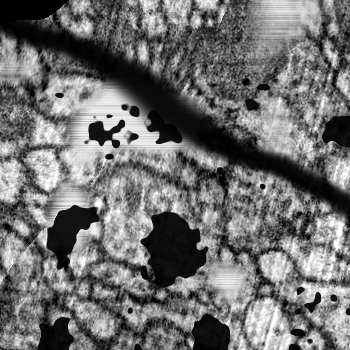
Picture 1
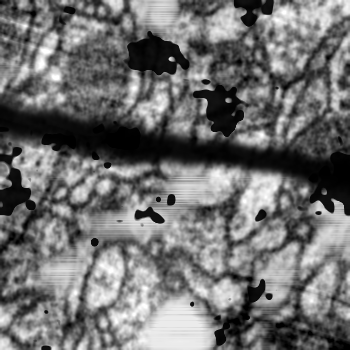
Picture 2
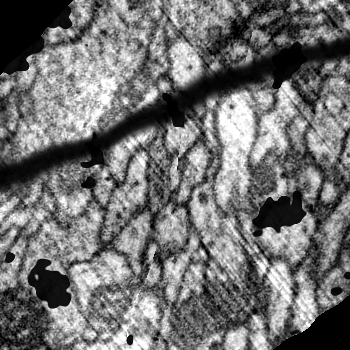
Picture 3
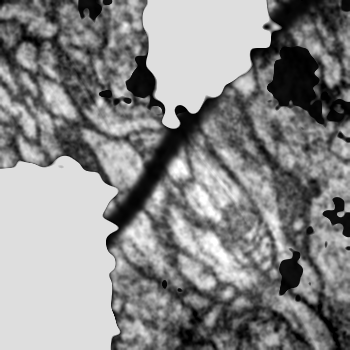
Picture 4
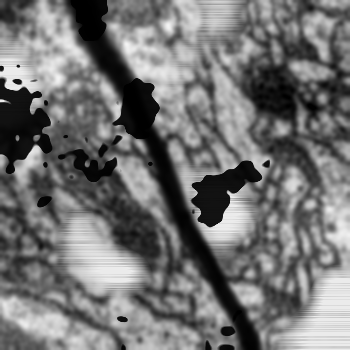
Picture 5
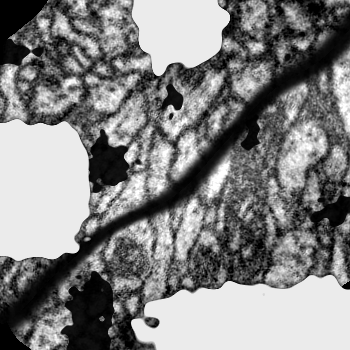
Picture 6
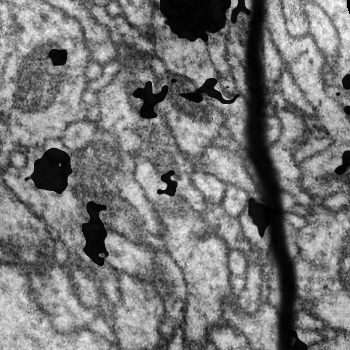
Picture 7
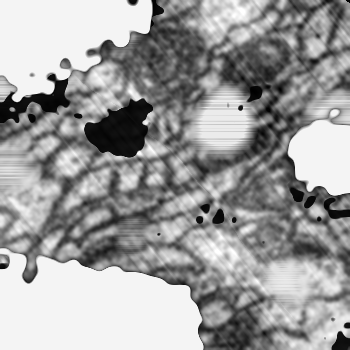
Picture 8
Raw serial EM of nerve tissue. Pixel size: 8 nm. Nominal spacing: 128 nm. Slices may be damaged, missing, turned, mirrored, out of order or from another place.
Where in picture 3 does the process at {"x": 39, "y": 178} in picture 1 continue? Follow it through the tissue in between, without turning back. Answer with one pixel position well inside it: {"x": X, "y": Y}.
{"x": 236, "y": 122}

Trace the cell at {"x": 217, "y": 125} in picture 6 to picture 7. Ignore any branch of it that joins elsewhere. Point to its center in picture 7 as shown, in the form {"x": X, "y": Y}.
{"x": 249, "y": 299}

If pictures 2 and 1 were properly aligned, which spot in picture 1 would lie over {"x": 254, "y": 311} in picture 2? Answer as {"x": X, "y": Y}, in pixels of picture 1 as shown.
{"x": 120, "y": 301}

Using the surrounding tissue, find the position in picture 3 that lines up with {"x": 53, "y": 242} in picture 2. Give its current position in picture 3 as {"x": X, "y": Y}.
{"x": 183, "y": 58}

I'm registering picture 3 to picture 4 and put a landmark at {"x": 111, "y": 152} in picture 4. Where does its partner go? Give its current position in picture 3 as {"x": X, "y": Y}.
{"x": 209, "y": 217}

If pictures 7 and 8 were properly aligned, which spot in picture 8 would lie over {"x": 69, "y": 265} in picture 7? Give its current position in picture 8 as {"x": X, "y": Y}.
{"x": 225, "y": 308}

